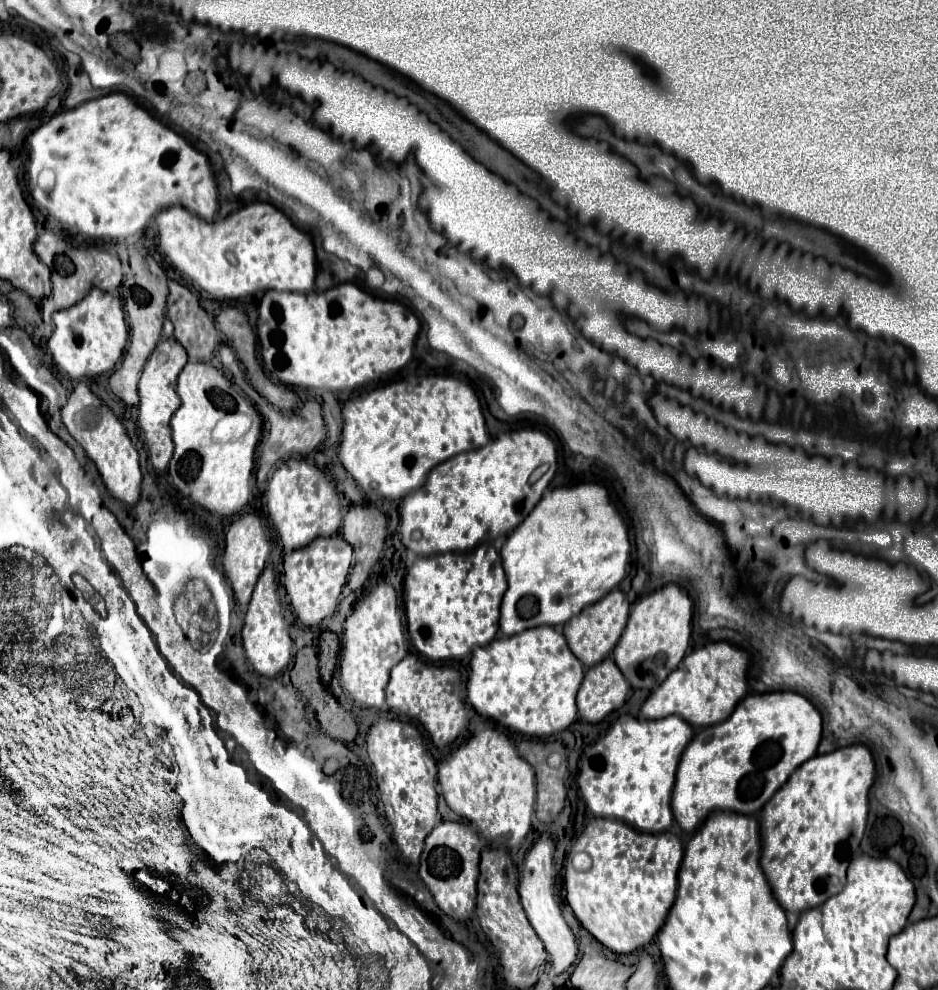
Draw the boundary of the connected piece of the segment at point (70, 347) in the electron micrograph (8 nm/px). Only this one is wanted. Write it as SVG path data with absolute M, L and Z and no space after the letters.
M93 289L77 305L57 311L53 315L55 331L49 339L49 351L59 369L63 369L71 379L95 377L107 373L115 367L123 355L127 343L127 323L121 299L117 295Z

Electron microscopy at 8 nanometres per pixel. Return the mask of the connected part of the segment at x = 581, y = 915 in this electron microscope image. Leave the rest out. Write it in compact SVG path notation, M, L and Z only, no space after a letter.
M593 819L585 831L581 833L574 841L572 849L569 853L569 857L564 865L565 874L563 876L563 888L565 896L563 900L560 900L560 907L565 903L573 909L573 915L577 917L577 921L599 941L603 943L607 949L611 949L613 953L633 953L635 949L651 943L657 935L657 931L661 929L661 925L665 923L665 917L675 901L675 891L677 891L677 871L679 871L679 865L681 865L681 859L683 859L683 845L681 841L677 839L677 835L673 833L643 833L643 831L637 831L633 827L627 827L625 823L621 821L615 821L615 819Z

